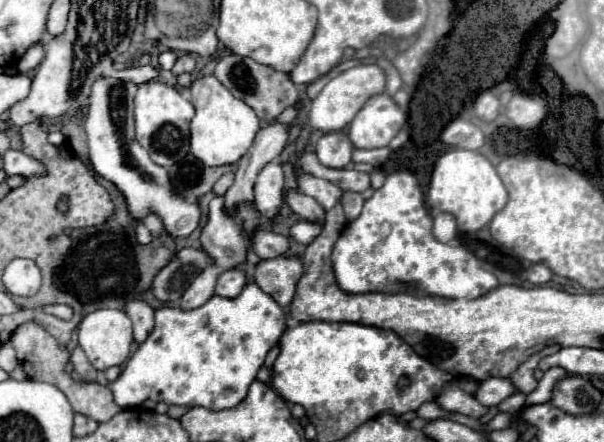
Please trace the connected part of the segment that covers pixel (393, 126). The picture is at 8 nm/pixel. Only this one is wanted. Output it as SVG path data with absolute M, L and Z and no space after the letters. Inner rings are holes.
M389 94L371 96L349 126L349 138L355 148L387 146L391 138L407 124L407 114Z

